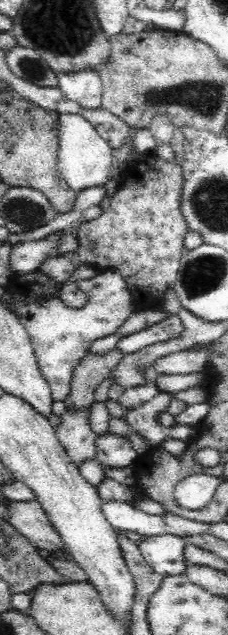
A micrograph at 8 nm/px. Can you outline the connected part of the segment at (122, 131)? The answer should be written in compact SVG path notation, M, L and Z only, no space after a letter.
M102 107L95 110L81 108L79 114L92 124L98 135L108 142L112 151L120 149L124 145L129 134L129 127L120 118Z

